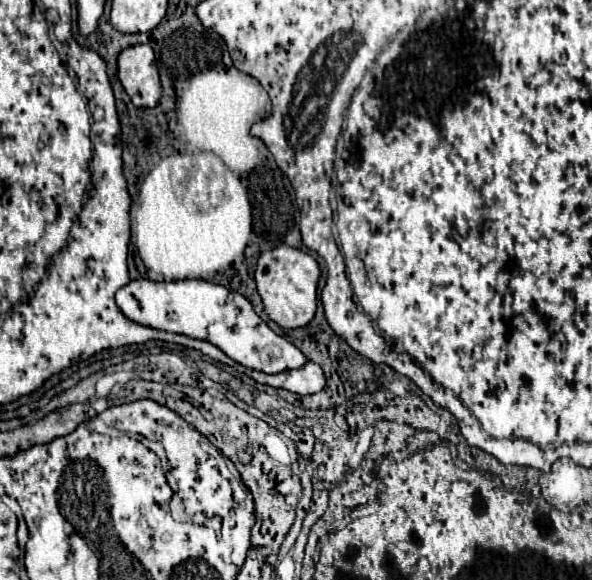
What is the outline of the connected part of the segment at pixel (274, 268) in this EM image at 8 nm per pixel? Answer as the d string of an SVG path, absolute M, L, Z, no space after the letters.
M280 245L272 251L264 251L258 257L254 279L256 279L258 295L262 297L264 303L264 311L274 323L278 323L284 329L298 329L314 319L318 307L316 291L320 281L320 265L312 255L300 249L292 249L288 245Z

